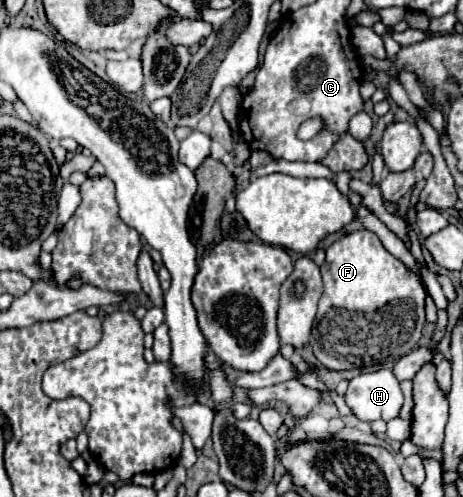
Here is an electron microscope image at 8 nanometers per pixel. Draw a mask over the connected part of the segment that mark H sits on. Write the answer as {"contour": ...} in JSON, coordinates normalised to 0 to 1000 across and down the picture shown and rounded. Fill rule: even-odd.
{"contour":[[[842,740],[773,753],[756,765],[747,813],[756,817],[760,833],[782,849],[838,849],[855,841],[868,821],[864,769]]]}

